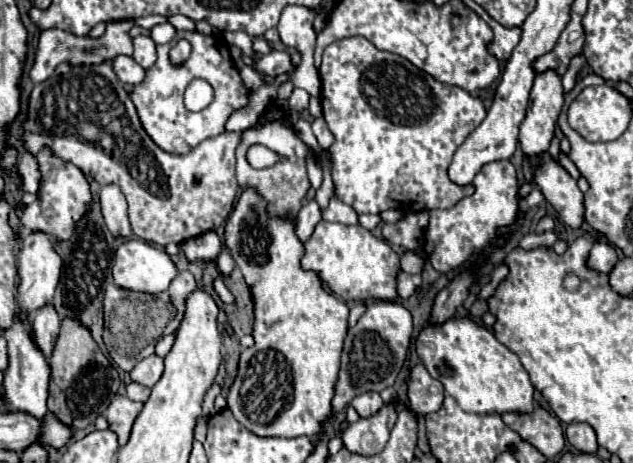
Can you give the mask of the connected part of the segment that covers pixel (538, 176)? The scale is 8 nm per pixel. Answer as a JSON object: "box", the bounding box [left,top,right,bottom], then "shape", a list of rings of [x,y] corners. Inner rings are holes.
{"box":[534,153,584,229],"shape":[[[548,153],[544,155],[544,165],[534,169],[534,181],[568,227],[578,229],[584,223],[584,193],[568,171],[552,161]]]}

